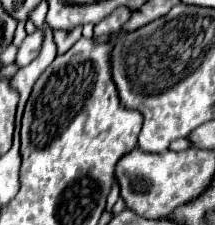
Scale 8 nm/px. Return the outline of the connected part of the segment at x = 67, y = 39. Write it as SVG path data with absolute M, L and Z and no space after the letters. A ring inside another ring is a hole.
M75 27L71 31L53 31L53 41L57 45L59 55L63 55L67 49L71 49L77 39L81 39L81 27Z

